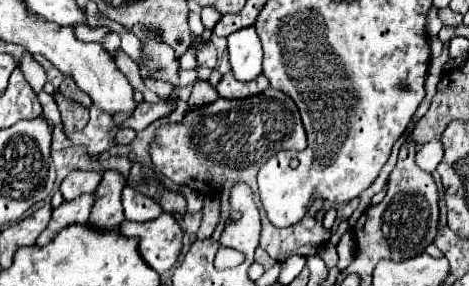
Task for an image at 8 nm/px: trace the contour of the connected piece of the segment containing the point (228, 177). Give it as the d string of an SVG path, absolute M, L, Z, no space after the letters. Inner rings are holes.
M267 89L259 97L249 97L243 101L223 101L217 99L201 109L187 111L181 123L168 123L157 131L151 145L151 159L155 169L175 185L187 185L201 195L219 193L225 203L221 207L221 219L215 227L211 239L219 239L227 221L231 219L229 191L237 181L247 183L253 189L255 203L261 207L257 193L257 171L279 149L301 151L307 147L305 129L297 105L277 89Z

